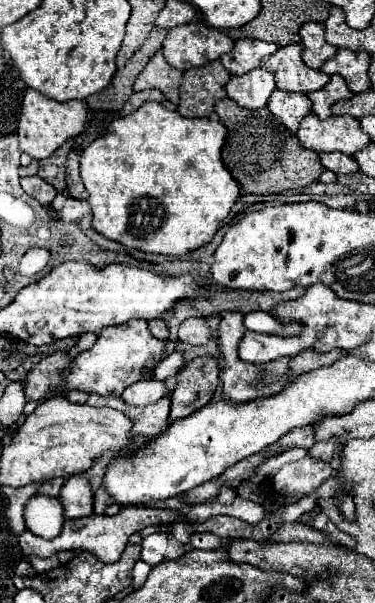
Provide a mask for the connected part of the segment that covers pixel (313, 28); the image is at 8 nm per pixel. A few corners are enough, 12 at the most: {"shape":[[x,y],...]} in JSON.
{"shape":[[324,24],[300,28],[304,64],[320,68],[338,50],[324,40]]}

